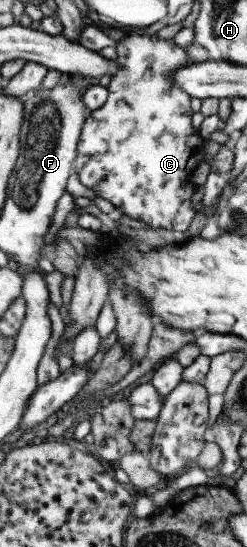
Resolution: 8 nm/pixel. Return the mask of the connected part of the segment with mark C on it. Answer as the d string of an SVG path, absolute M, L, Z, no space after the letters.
M134 33L118 41L116 49L120 73L112 78L106 105L94 110L88 117L76 161L76 172L84 185L94 190L98 197L109 200L119 212L148 223L154 231L168 229L180 236L192 229L199 214L200 206L194 205L194 195L199 186L192 181L192 172L208 160L206 141L192 121L195 112L193 97L174 79L178 70L193 63L192 59L187 47L179 47L173 39L160 39L158 34Z

